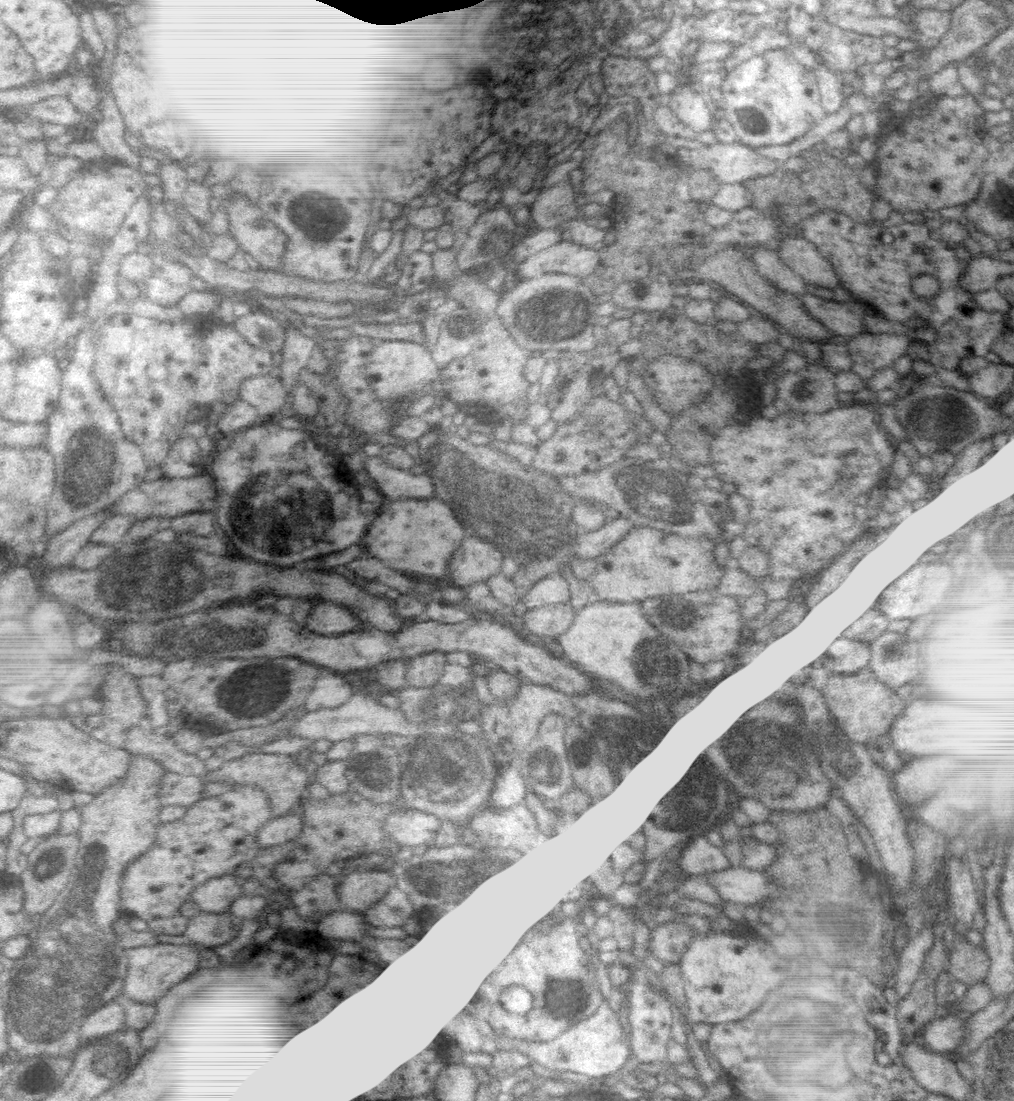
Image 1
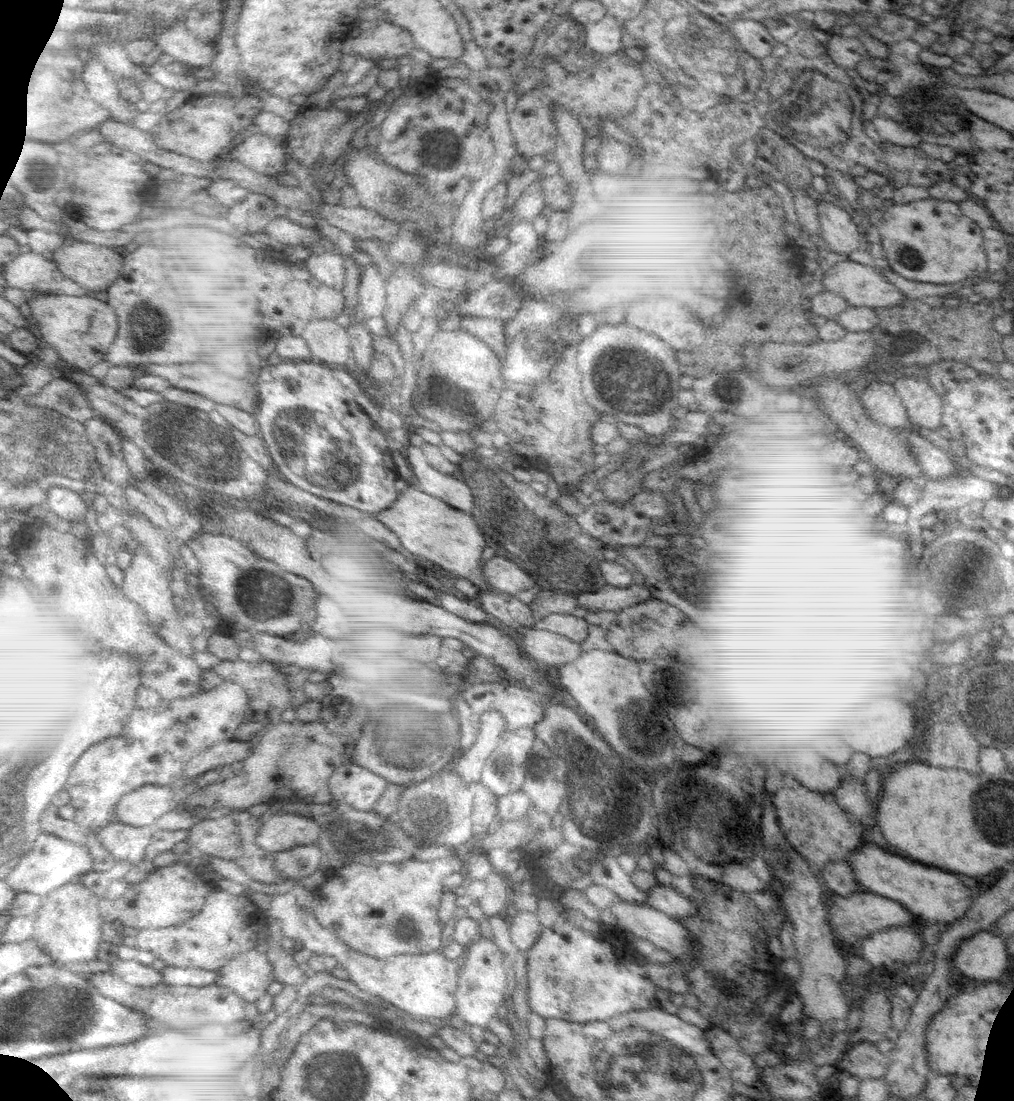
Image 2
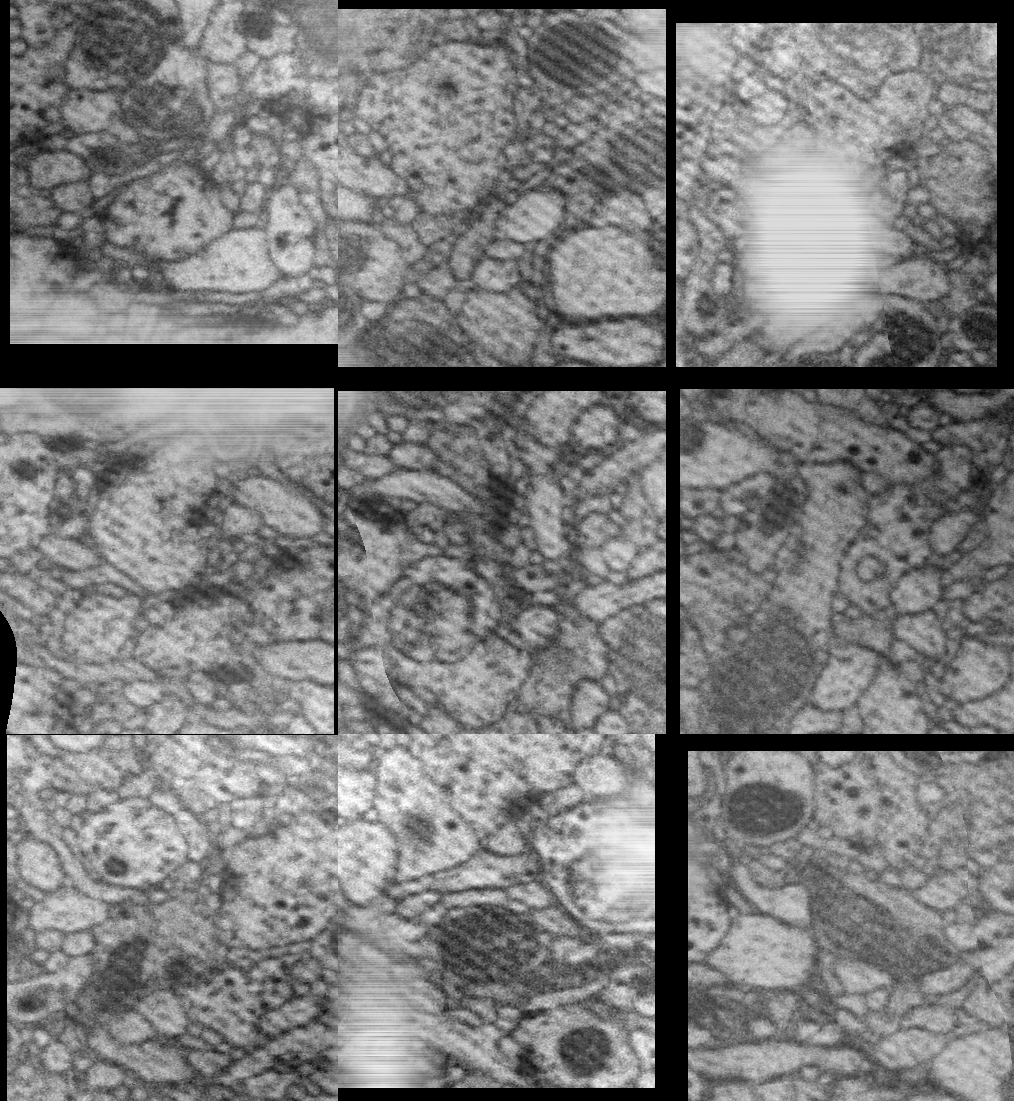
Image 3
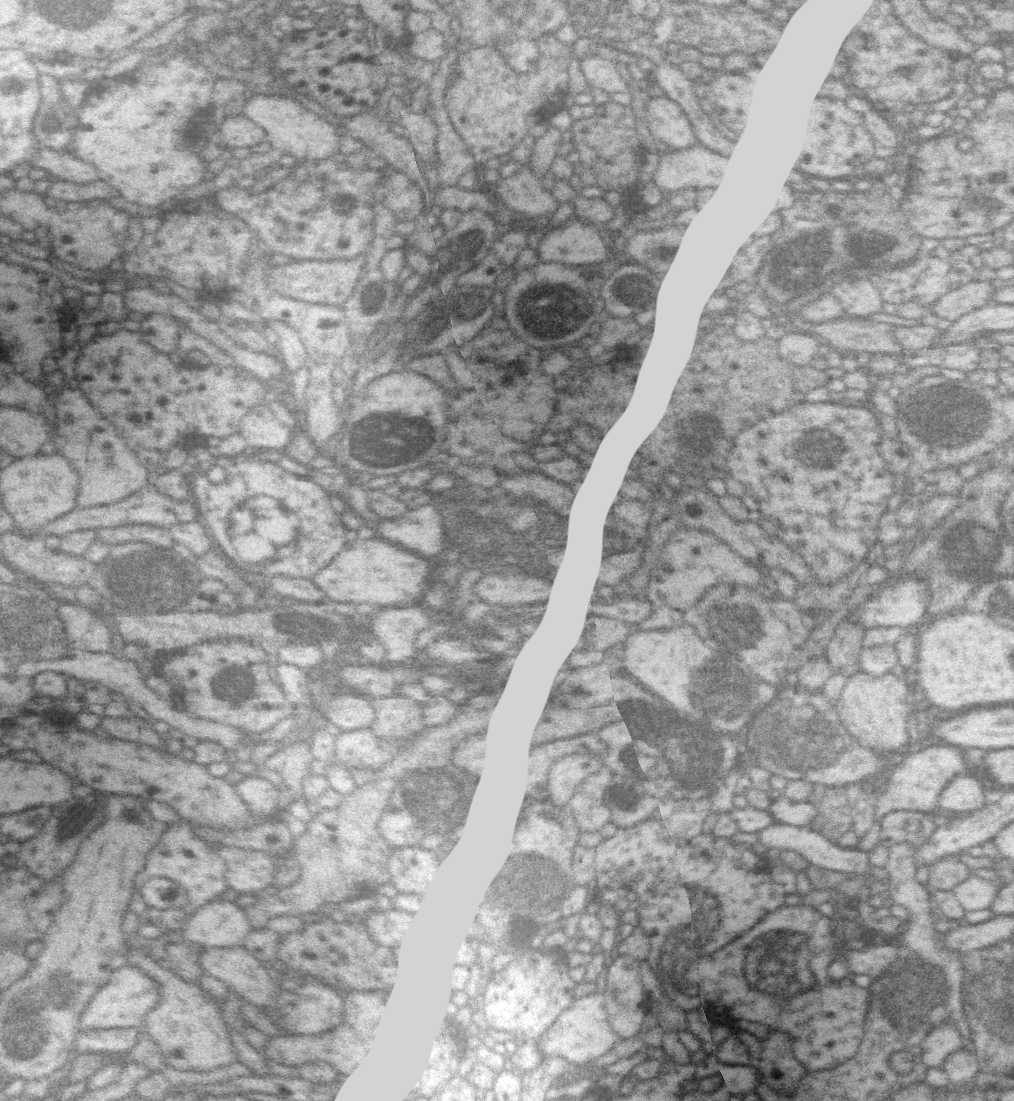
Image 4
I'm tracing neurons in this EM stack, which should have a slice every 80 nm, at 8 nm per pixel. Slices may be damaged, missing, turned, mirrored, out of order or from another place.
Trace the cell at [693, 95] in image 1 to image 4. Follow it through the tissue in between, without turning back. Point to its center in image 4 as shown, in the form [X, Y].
[669, 125]

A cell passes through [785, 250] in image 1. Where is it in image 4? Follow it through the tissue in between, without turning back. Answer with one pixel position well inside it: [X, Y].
[861, 299]

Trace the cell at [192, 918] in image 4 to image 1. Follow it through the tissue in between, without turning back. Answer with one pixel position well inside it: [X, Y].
[215, 895]

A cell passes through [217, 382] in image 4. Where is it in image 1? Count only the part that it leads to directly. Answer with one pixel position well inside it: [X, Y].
[161, 377]

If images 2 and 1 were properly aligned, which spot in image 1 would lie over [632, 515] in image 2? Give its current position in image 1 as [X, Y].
[587, 439]

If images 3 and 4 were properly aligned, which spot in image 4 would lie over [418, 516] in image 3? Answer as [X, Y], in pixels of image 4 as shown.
[779, 867]

